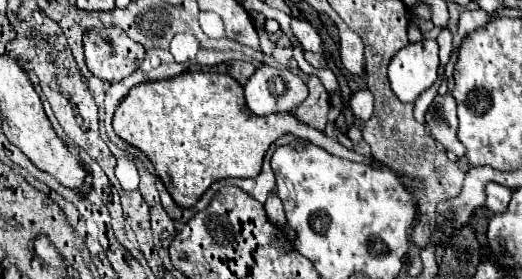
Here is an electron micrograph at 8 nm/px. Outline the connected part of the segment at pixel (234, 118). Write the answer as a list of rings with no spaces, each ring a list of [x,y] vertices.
[[[182,73],[174,79],[156,81],[156,83],[142,83],[136,85],[124,101],[116,107],[114,113],[114,131],[120,139],[126,143],[138,147],[154,165],[158,177],[164,181],[168,193],[176,201],[178,207],[188,209],[194,207],[196,201],[206,193],[206,189],[226,177],[256,177],[262,169],[262,159],[268,151],[268,147],[282,135],[292,133],[306,141],[312,141],[318,147],[328,149],[330,153],[336,153],[338,157],[354,159],[370,163],[368,159],[360,157],[356,151],[348,151],[342,145],[338,145],[334,139],[328,139],[322,131],[310,129],[310,125],[302,125],[292,113],[274,113],[266,117],[258,117],[250,113],[244,101],[244,91],[238,81],[234,81],[228,75],[220,73]]]

